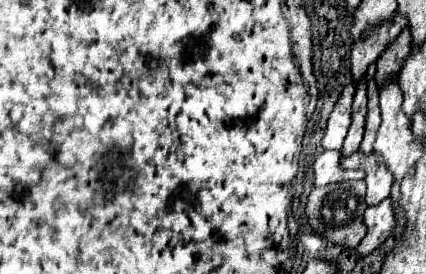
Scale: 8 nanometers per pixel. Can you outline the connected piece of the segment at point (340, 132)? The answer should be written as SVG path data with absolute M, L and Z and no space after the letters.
M349 83L347 87L343 87L339 101L333 109L333 113L329 115L327 127L325 127L325 135L323 135L323 149L341 149L343 139L347 135L349 123L351 123L351 101L355 95L355 85Z

